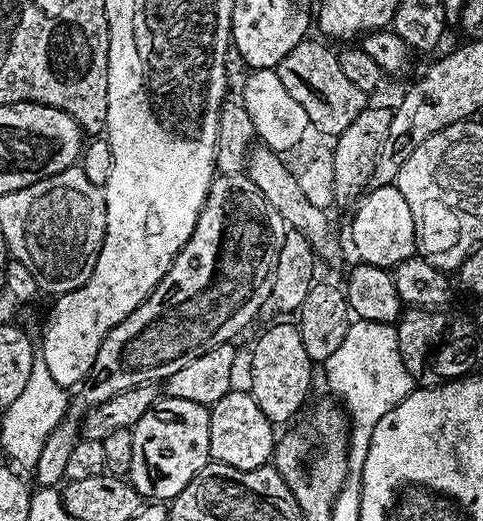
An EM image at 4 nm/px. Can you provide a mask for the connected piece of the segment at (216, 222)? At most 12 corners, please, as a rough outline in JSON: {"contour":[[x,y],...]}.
{"contour":[[247,175],[106,334],[35,483],[56,488],[89,409],[235,336],[269,303],[286,225]]}

